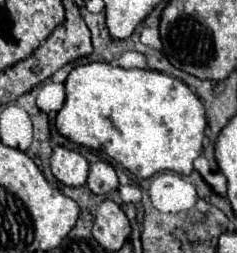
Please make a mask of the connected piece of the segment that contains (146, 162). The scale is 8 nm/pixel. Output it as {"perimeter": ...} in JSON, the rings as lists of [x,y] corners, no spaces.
{"perimeter":[[[88,63],[74,67],[68,75],[66,103],[56,117],[56,127],[70,141],[110,155],[140,179],[148,179],[158,171],[190,175],[194,171],[194,159],[202,153],[206,111],[196,93],[176,77],[152,69],[122,69],[110,63]]]}

